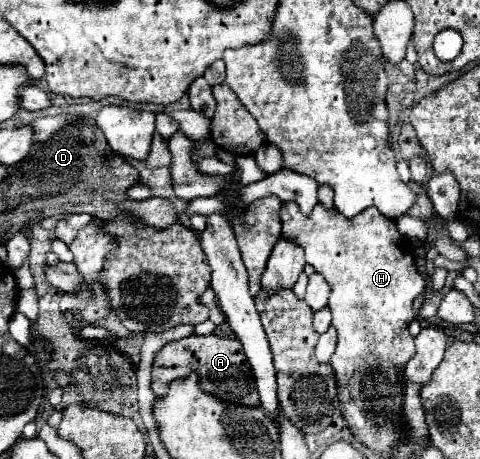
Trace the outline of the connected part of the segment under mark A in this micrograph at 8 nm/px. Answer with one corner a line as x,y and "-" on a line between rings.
190,335
186,339
166,343
156,355
152,363
152,391
156,397
166,397
168,385
176,379
184,379
190,373
198,373
200,389
210,393
226,403
260,407
260,395
256,391
254,373
250,363
246,361
242,343
238,339
224,339
216,335

